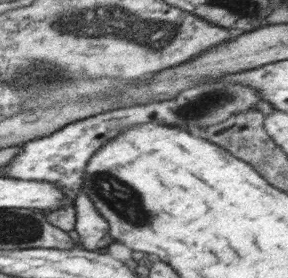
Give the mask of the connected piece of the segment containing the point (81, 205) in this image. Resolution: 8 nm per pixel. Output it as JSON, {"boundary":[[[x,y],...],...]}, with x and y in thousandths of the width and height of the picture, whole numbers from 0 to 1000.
{"boundary":[[[278,691],[257,734],[260,827],[274,849],[274,871],[299,899],[354,906],[378,860],[375,799],[340,770],[326,734]]]}

